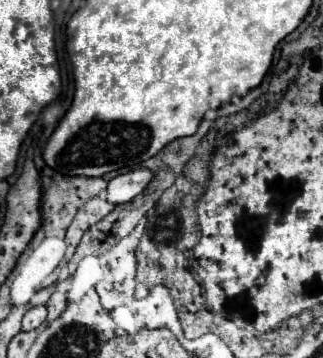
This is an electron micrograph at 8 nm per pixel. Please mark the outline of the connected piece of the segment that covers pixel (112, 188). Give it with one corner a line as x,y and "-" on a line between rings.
139,168
139,170
127,172
127,174
115,176
107,186
105,198
111,204
125,204
131,198
135,198
137,194
141,194
147,188
147,184
151,182
151,178
153,178
153,172
147,168

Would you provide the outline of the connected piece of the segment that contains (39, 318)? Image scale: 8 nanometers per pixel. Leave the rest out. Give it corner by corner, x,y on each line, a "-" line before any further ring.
35,306
31,310
27,310
27,314
23,316
23,330
35,330
39,328
47,318
47,308
45,306

